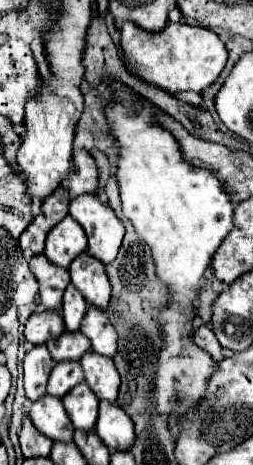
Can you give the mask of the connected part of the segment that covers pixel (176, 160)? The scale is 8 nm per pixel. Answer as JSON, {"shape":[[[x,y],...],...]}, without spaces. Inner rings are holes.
{"shape":[[[130,101],[108,103],[104,113],[112,125],[110,135],[118,141],[120,159],[118,159],[118,169],[116,169],[116,181],[118,181],[120,197],[122,197],[122,211],[134,223],[138,237],[146,245],[150,245],[152,257],[156,263],[156,273],[170,287],[170,307],[164,313],[160,313],[166,345],[158,359],[154,395],[156,395],[160,415],[164,415],[166,419],[172,419],[172,423],[180,423],[180,419],[200,403],[200,397],[204,397],[210,373],[214,373],[214,367],[216,367],[216,361],[208,353],[204,353],[200,347],[196,347],[192,341],[194,327],[192,327],[192,319],[188,317],[188,307],[198,305],[198,293],[200,293],[204,271],[210,265],[210,259],[216,253],[216,247],[220,247],[222,239],[232,229],[232,201],[228,193],[224,191],[224,187],[220,185],[220,181],[210,171],[198,169],[190,165],[188,161],[184,161],[180,143],[174,139],[174,135],[162,125],[152,123],[154,113],[150,105],[144,105],[140,111],[136,111],[134,103]]]}

